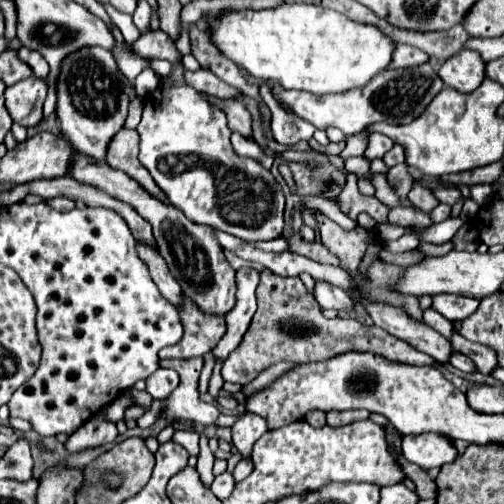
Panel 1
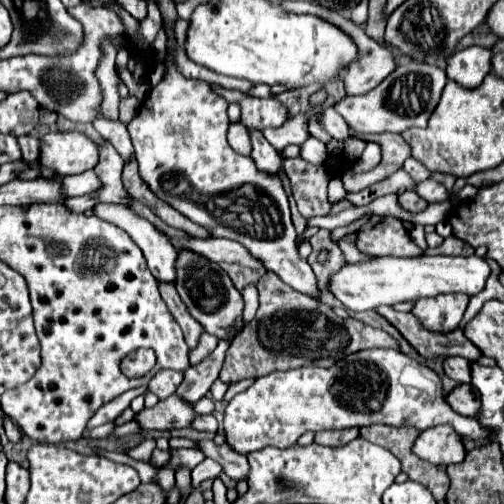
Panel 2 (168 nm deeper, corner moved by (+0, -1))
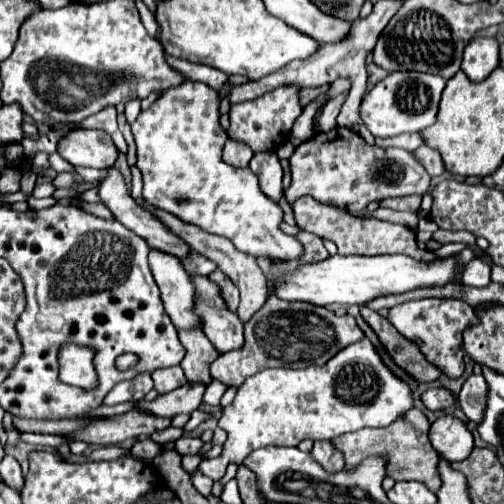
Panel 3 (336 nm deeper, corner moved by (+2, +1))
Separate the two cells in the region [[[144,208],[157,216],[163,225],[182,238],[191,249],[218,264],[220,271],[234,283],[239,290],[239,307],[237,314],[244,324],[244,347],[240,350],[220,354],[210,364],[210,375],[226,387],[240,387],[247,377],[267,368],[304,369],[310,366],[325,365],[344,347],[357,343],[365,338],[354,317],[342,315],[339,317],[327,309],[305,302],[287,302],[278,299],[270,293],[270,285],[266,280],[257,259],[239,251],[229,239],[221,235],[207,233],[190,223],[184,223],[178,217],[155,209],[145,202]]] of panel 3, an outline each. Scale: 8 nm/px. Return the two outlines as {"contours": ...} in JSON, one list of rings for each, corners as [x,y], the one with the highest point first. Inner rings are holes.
{"contours":[[[[145,202],[144,208],[147,209],[149,213],[152,213],[153,216],[157,216],[163,225],[171,229],[178,238],[182,238],[191,249],[195,249],[195,251],[198,251],[201,255],[205,255],[206,258],[218,264],[219,270],[229,277],[235,287],[238,287],[239,307],[237,314],[243,324],[248,323],[252,316],[264,306],[270,293],[270,285],[264,273],[262,273],[261,267],[258,267],[257,259],[252,255],[243,254],[243,251],[239,251],[229,239],[222,238],[221,235],[207,233],[207,231],[190,225],[190,223],[184,223],[178,217],[166,213],[166,211],[155,209],[155,207],[150,206],[148,202]]],[[[269,293],[264,306],[244,324],[244,347],[220,354],[210,364],[210,375],[226,387],[240,387],[247,377],[267,368],[304,369],[325,365],[344,347],[365,338],[354,317],[339,317],[327,309],[305,302],[287,302]]]]}

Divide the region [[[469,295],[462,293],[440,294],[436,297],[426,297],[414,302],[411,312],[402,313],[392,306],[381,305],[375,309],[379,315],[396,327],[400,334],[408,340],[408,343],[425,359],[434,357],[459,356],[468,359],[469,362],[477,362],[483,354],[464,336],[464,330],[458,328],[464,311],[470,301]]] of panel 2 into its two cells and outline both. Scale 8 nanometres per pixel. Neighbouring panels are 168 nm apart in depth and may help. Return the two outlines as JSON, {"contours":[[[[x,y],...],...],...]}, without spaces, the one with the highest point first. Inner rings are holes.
{"contours":[[[[462,293],[422,298],[414,302],[411,313],[429,332],[452,332],[460,325],[470,298]]],[[[386,305],[377,307],[375,311],[394,325],[425,359],[459,356],[469,362],[477,362],[483,356],[480,349],[464,336],[464,330],[460,328],[446,333],[429,332],[411,312],[402,313]]]]}

